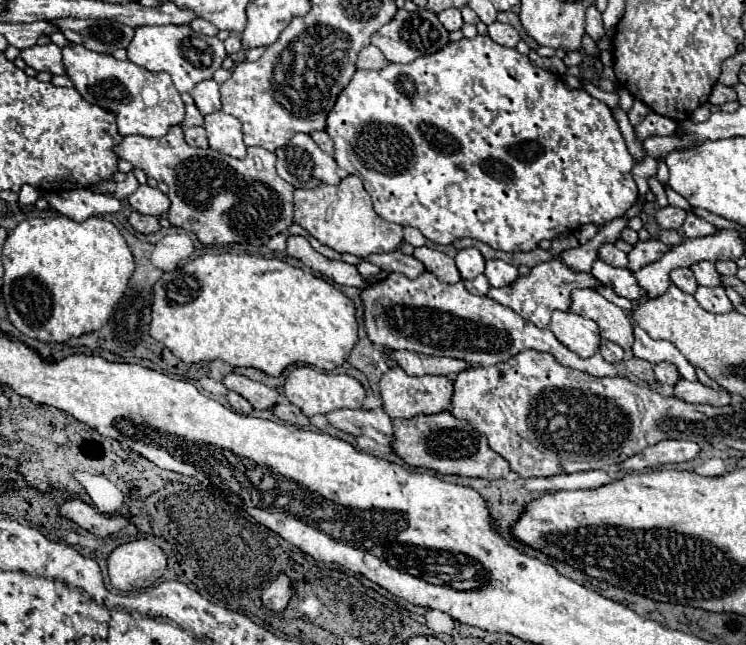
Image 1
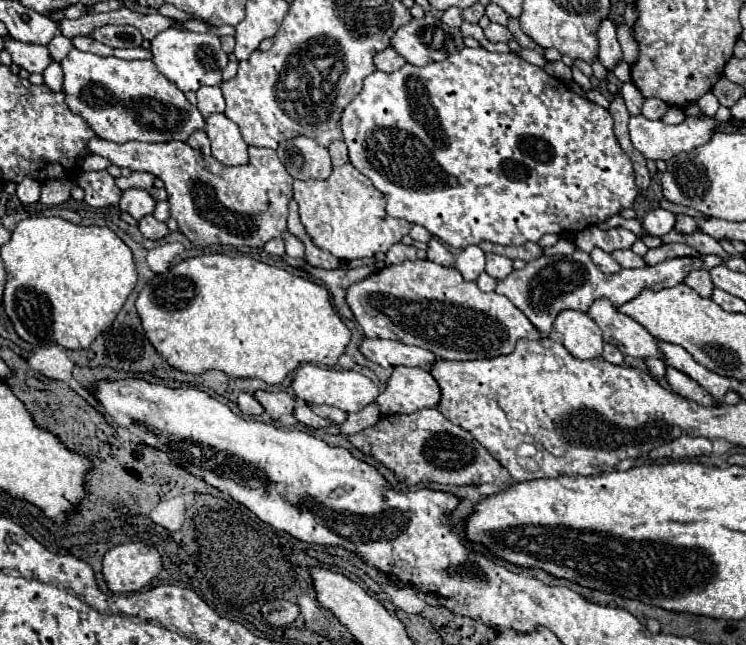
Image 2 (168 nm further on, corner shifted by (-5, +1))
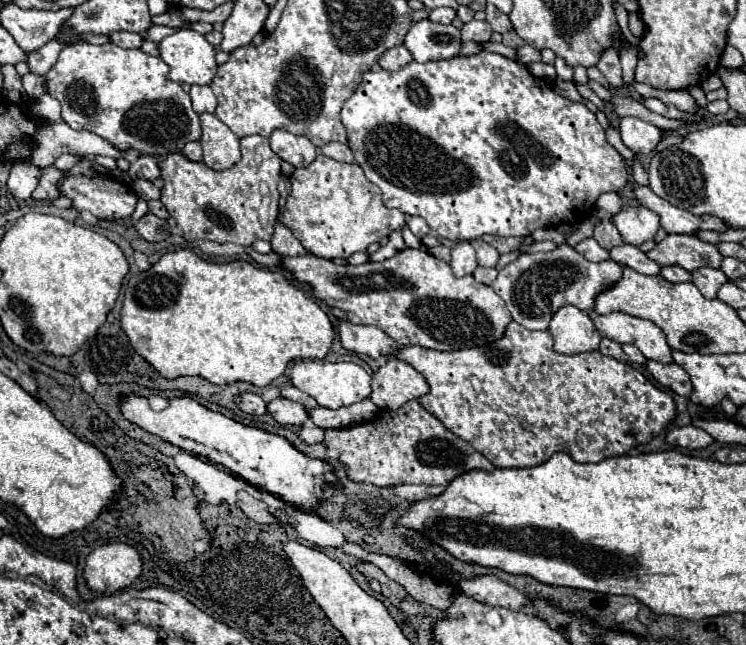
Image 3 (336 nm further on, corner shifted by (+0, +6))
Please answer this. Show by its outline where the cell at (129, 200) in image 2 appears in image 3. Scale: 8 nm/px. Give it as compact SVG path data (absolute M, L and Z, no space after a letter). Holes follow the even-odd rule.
M63 172L57 184L61 196L71 200L71 208L77 212L89 210L95 218L119 220L129 218L135 210L137 196L127 184L103 176L83 176Z

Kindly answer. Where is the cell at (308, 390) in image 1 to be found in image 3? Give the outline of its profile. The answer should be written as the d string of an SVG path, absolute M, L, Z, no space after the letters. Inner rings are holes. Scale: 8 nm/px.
M297 360L291 368L291 382L307 392L323 408L343 408L361 402L371 394L371 376L353 362L323 362L323 360Z

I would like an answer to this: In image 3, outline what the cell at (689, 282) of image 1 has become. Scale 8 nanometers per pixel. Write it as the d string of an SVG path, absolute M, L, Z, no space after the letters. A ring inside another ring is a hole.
M699 268L693 272L693 284L701 290L701 294L705 298L715 298L717 290L727 282L729 278L725 278L723 270L715 270L715 268Z

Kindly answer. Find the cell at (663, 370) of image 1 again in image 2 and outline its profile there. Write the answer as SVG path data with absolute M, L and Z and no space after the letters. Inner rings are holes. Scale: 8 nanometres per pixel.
M646 359L646 367L654 377L658 379L666 377L666 363L662 359Z

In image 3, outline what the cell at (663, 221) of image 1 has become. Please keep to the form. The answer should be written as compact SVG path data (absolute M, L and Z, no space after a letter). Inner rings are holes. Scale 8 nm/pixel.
M629 206L613 216L613 224L617 226L625 244L641 246L647 240L655 238L659 230L659 218L645 206Z

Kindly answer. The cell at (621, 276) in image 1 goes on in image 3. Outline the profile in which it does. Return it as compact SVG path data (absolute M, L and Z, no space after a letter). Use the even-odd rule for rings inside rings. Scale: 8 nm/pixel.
M585 238L585 240L581 240L581 242L575 246L575 250L577 250L581 256L585 256L587 260L591 260L591 262L609 260L609 252L603 250L603 248L595 242L595 238Z

